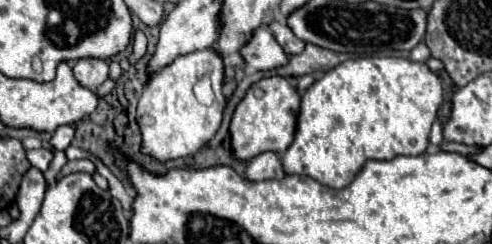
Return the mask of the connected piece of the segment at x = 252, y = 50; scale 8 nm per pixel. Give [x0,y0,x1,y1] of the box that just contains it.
[241,27,289,71]

